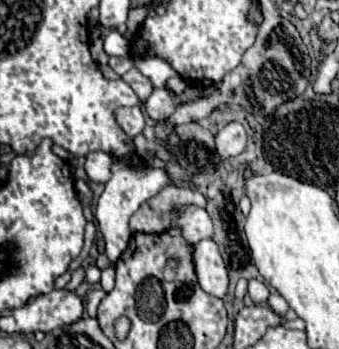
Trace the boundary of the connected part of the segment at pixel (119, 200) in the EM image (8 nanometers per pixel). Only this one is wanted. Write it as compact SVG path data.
M113 153L111 155L111 179L105 185L103 195L97 201L97 223L99 223L99 231L105 237L105 255L115 263L121 253L127 249L129 239L131 239L131 231L129 231L129 217L137 211L137 207L147 201L149 197L153 197L159 189L163 189L169 181L169 175L161 169L145 169L145 167L133 167L133 163L129 165L127 159L121 159Z

